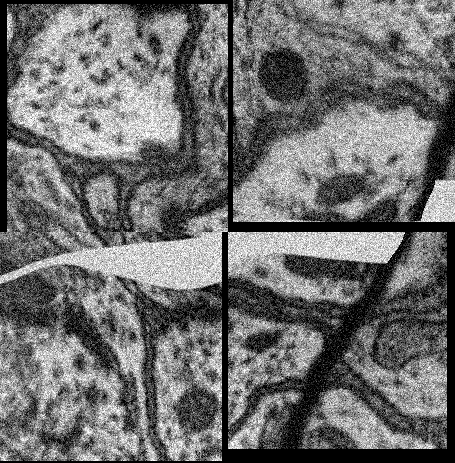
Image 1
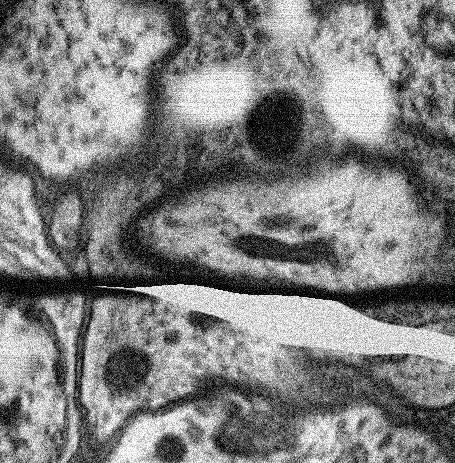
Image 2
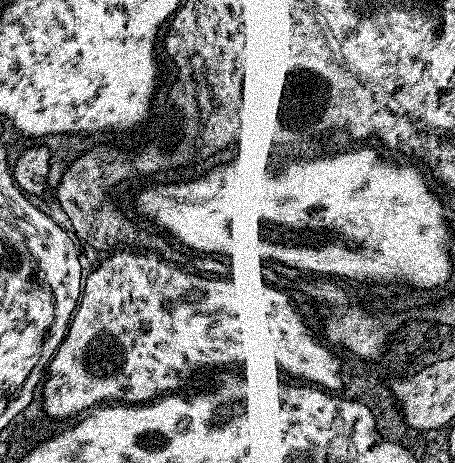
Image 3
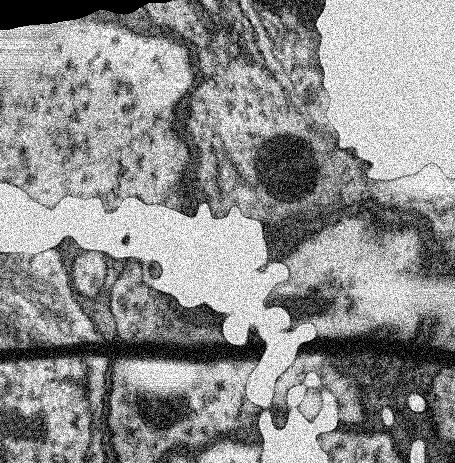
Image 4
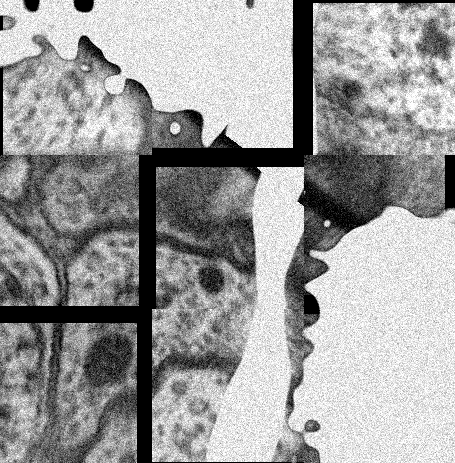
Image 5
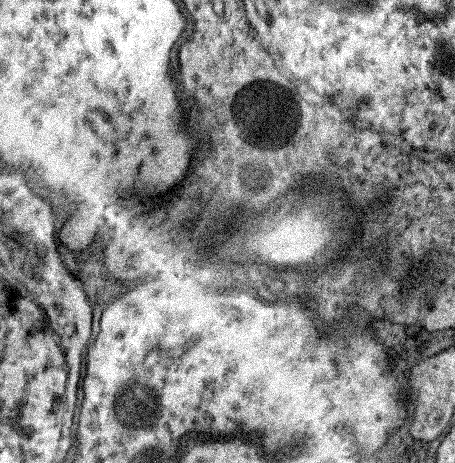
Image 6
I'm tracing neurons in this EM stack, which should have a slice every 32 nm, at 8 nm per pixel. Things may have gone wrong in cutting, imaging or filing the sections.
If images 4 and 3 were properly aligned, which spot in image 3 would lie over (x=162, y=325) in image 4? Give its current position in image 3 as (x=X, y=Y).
(x=116, y=226)

